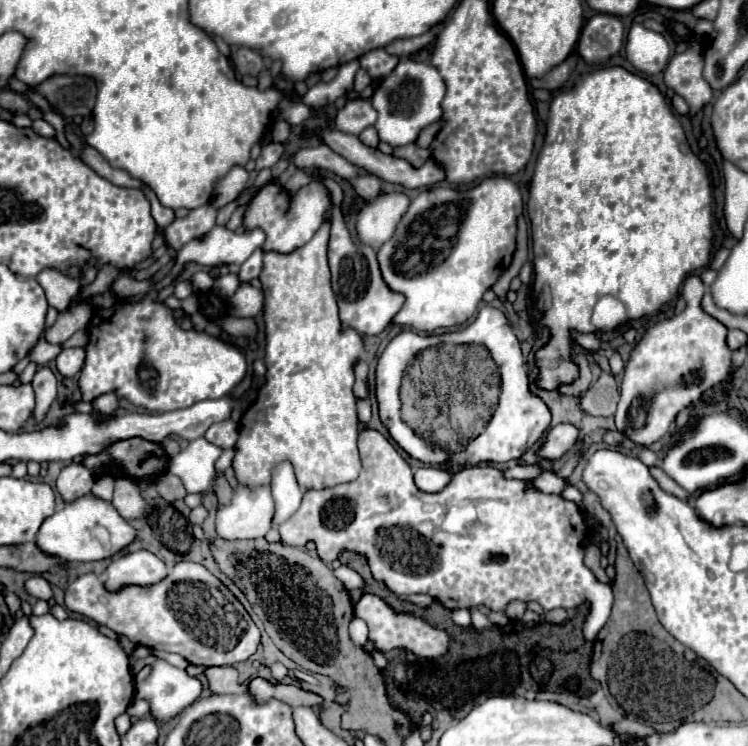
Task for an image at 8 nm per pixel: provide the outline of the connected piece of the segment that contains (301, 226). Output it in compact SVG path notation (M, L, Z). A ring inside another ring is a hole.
M314 181L308 187L300 189L298 195L290 197L284 189L280 189L274 183L268 183L260 189L260 193L248 203L246 215L244 215L244 227L246 231L252 231L254 227L262 227L266 233L264 251L294 251L294 247L302 247L302 243L308 243L312 235L318 231L318 227L324 221L324 213L332 213L332 201L328 197L328 191L324 183Z

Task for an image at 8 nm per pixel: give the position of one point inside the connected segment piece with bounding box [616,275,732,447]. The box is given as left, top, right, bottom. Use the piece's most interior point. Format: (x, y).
(678, 359)

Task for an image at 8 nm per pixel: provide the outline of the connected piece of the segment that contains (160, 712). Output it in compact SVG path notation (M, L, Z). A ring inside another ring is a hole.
M156 659L148 677L138 685L135 696L150 703L150 715L156 721L170 721L182 709L192 705L202 693L202 683L184 669L172 667L164 659Z

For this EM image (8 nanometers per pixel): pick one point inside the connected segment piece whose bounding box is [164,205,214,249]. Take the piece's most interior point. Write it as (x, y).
(200, 220)

